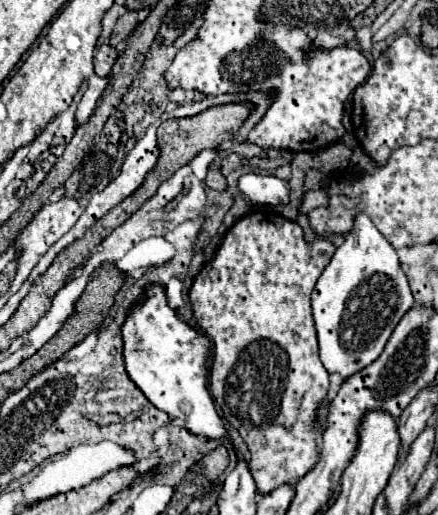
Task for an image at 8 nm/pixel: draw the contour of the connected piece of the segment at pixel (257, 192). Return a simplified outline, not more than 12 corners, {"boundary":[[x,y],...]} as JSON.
{"boundary":[[248,172],[238,188],[252,204],[288,204],[286,182]]}

